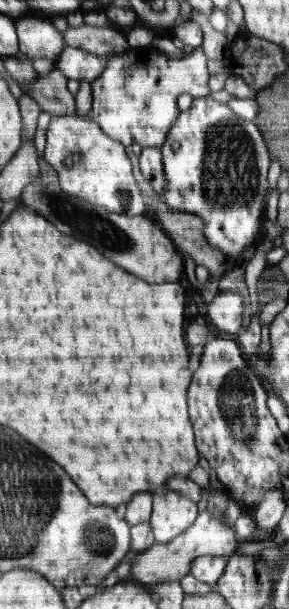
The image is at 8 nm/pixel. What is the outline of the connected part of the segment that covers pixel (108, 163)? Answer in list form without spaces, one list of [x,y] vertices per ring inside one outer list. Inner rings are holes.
[[[53,115],[46,141],[45,159],[58,173],[58,183],[64,193],[125,217],[140,216],[146,211],[135,177],[135,163],[126,155],[123,143],[104,133],[98,123],[77,115]]]

